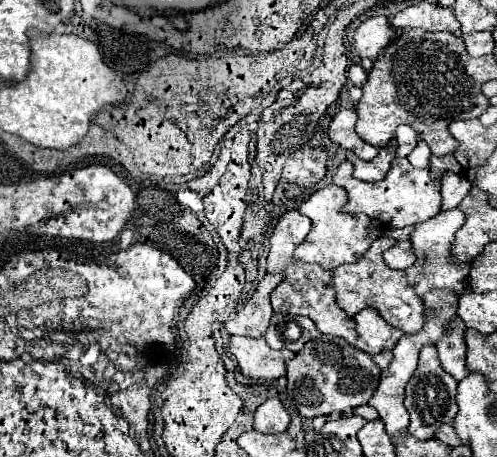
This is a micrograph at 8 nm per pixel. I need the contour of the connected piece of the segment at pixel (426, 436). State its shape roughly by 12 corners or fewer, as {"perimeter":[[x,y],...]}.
{"perimeter":[[436,346],[420,350],[406,384],[408,432],[434,438],[452,424],[456,380],[438,364]]}

